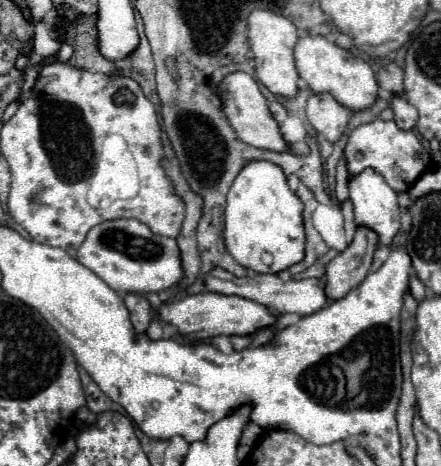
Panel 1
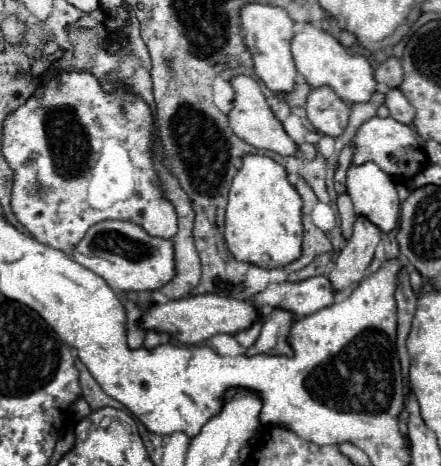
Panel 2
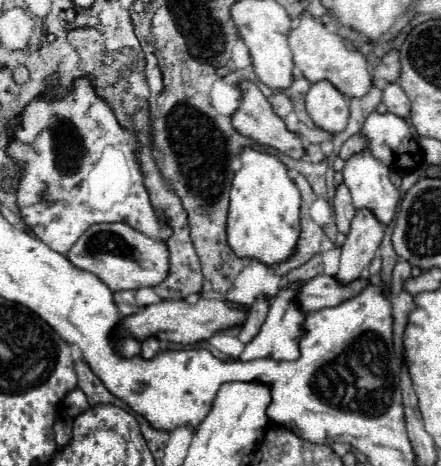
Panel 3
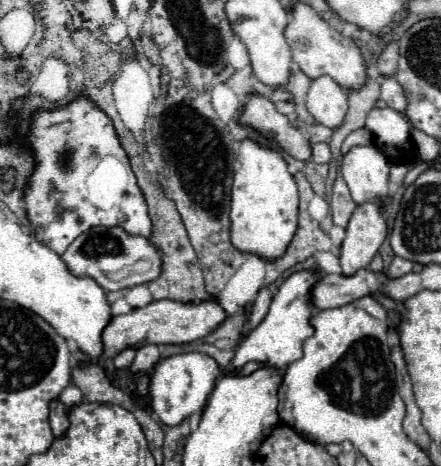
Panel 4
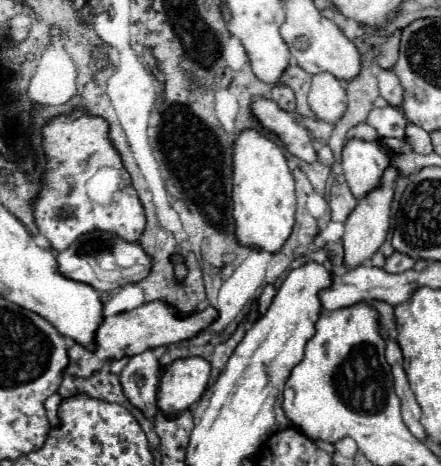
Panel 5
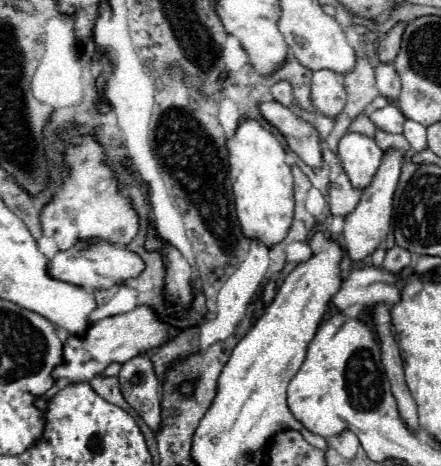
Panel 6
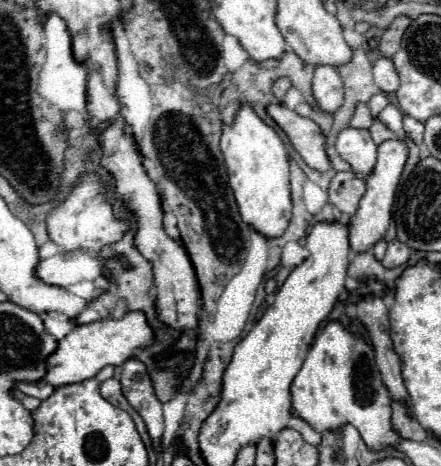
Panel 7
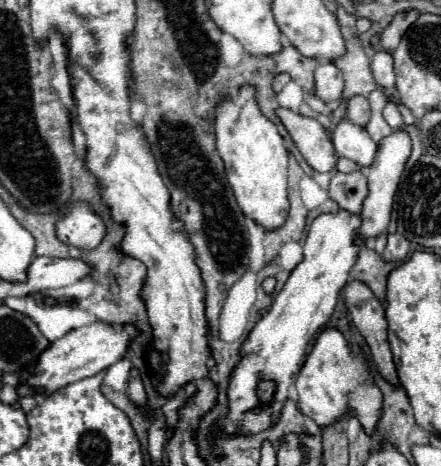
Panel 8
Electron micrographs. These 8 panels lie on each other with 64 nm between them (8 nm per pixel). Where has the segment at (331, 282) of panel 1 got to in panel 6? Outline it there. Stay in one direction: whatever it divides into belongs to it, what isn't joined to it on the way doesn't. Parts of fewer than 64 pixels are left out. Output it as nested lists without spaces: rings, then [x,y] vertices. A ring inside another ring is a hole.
[[[398,150],[384,152],[378,174],[374,176],[372,184],[362,192],[362,198],[360,198],[356,210],[346,216],[346,226],[344,226],[342,236],[344,236],[344,248],[352,262],[362,262],[364,258],[368,258],[380,246],[380,242],[386,238],[386,234],[390,230],[392,198],[394,198],[394,190],[398,184],[400,168],[402,168],[402,154]]]

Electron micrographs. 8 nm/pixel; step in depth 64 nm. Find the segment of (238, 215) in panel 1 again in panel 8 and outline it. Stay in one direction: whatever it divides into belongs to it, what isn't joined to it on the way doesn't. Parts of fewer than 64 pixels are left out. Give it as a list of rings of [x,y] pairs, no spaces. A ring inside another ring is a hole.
[[[252,86],[240,88],[236,100],[228,98],[216,106],[216,148],[226,164],[228,184],[244,216],[264,230],[280,228],[288,218],[288,152],[276,126],[260,112]]]

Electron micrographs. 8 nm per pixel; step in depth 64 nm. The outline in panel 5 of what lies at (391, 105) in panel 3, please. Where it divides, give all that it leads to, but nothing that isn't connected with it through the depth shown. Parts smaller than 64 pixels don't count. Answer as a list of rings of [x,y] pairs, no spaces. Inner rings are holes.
[[[380,70],[378,86],[380,86],[380,96],[390,106],[396,106],[396,108],[402,106],[402,84],[392,70]]]

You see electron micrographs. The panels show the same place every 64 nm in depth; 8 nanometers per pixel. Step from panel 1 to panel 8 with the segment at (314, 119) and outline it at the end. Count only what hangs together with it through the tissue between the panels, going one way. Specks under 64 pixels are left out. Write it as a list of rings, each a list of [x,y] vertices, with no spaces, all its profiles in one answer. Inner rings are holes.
[[[320,62],[314,72],[316,96],[326,104],[338,104],[342,100],[344,78],[334,62]]]

